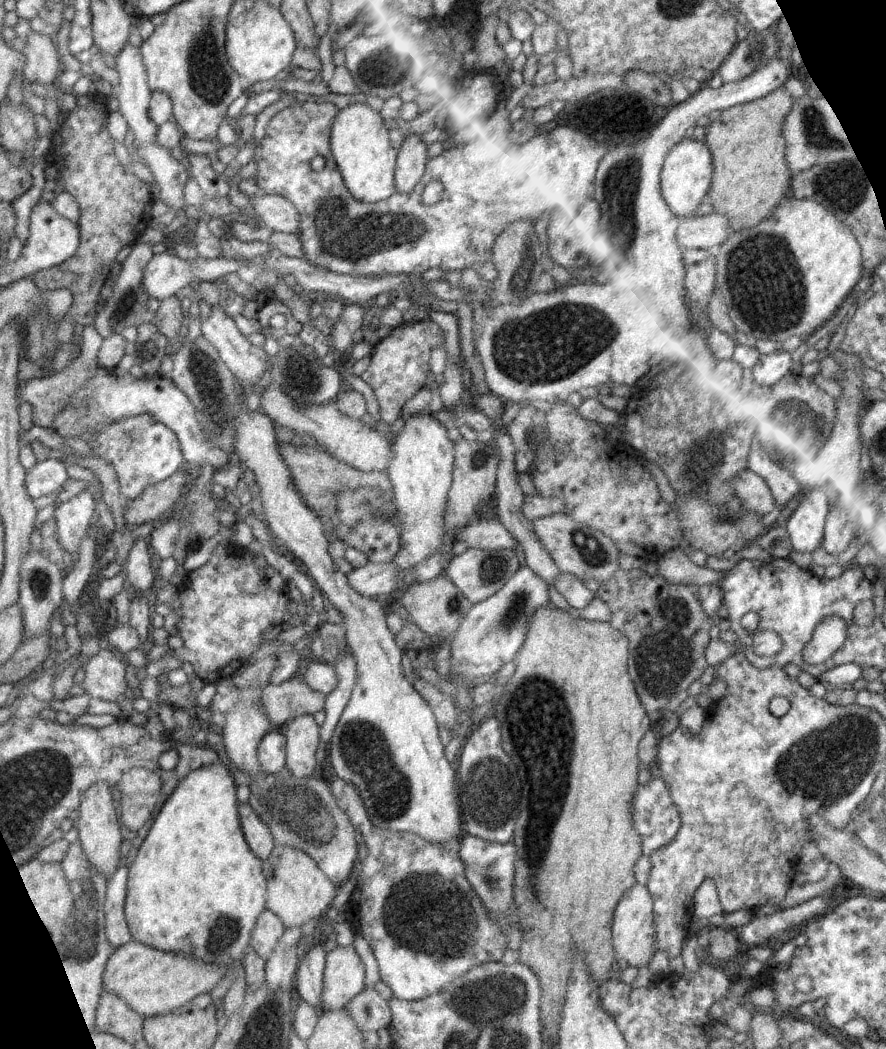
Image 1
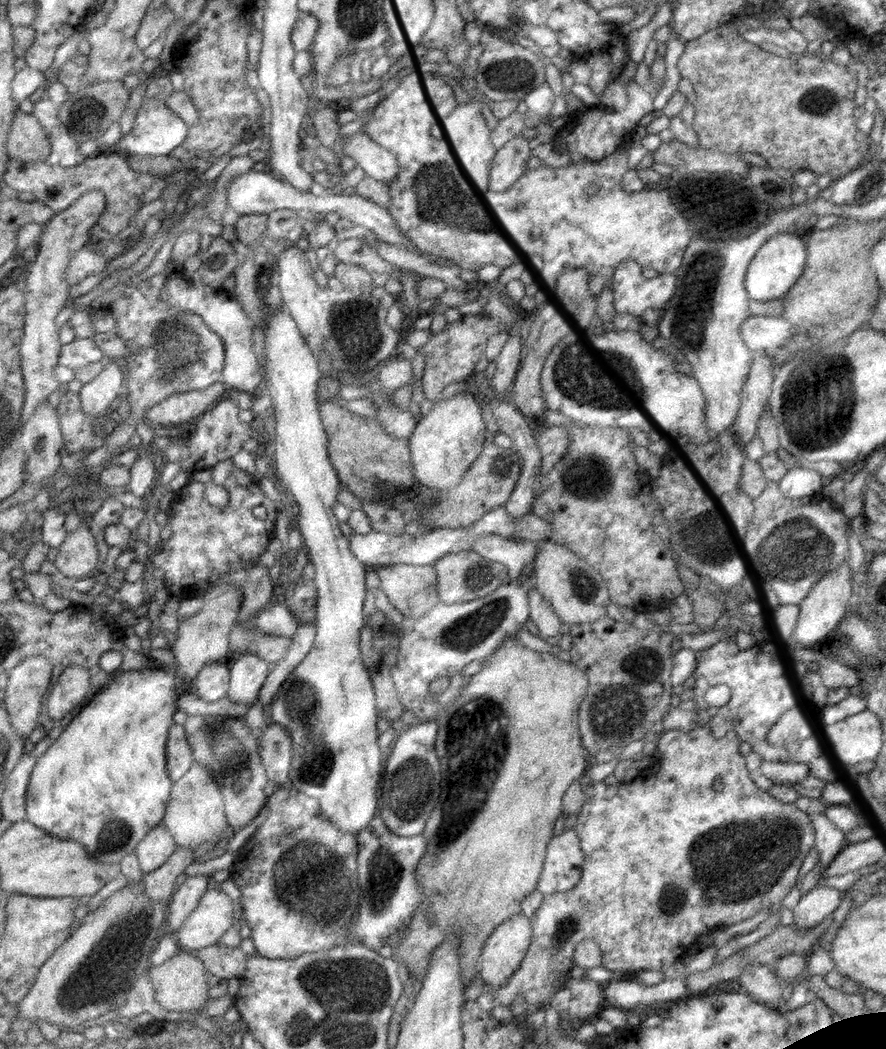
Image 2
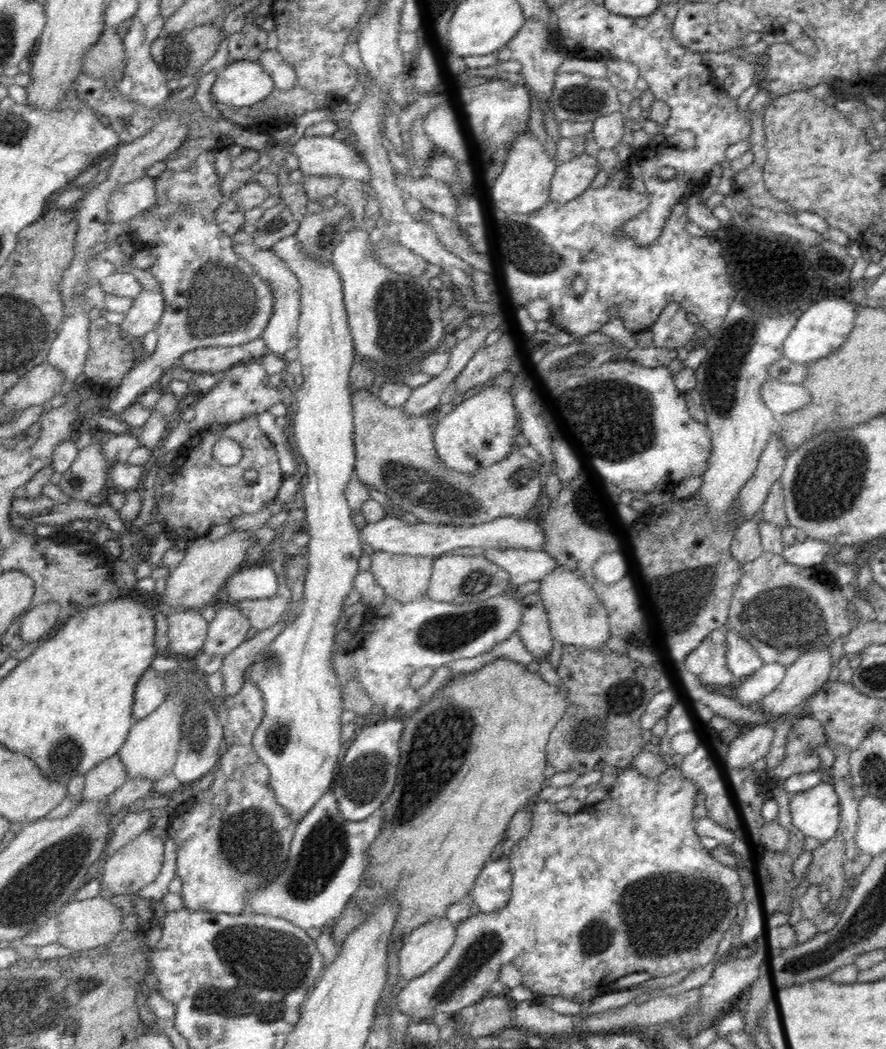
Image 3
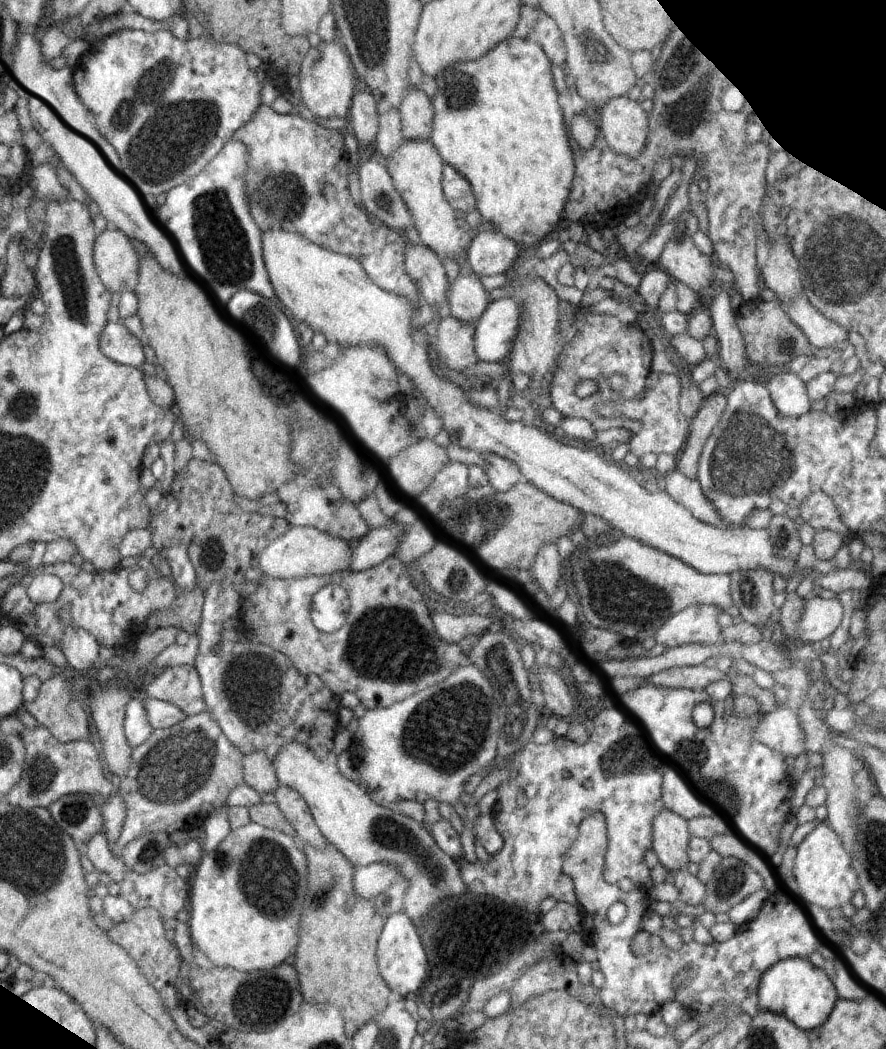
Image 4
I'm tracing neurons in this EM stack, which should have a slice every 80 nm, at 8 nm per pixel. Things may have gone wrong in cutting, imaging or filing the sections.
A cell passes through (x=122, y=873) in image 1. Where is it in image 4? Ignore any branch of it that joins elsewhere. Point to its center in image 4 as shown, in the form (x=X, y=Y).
(x=544, y=34)

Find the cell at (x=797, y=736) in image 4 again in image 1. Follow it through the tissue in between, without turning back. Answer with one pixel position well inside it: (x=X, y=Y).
(x=276, y=214)

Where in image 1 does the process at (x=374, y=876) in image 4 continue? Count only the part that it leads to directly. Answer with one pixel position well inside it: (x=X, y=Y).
(x=702, y=233)

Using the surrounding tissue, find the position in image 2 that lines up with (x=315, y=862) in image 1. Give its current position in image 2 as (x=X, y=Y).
(x=220, y=802)

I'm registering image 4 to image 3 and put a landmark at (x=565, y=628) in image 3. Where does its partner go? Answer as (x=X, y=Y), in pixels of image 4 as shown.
(x=305, y=539)

